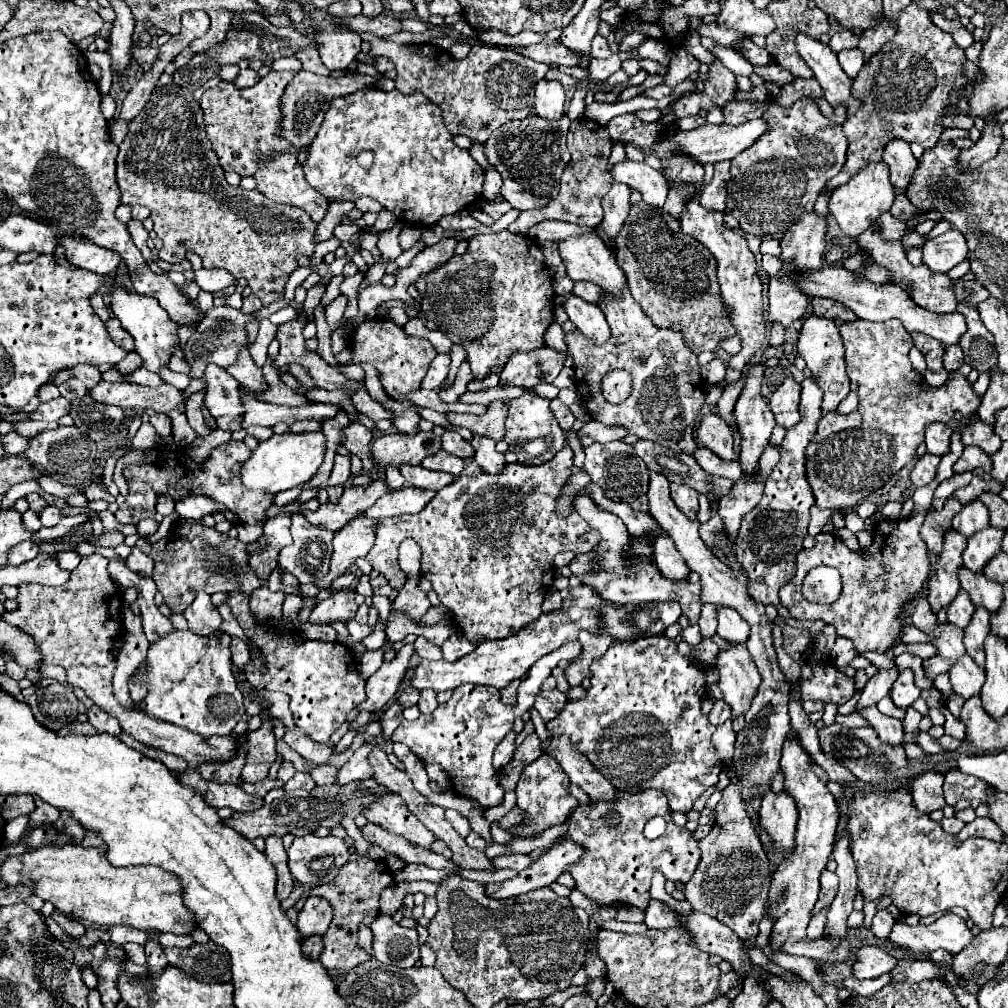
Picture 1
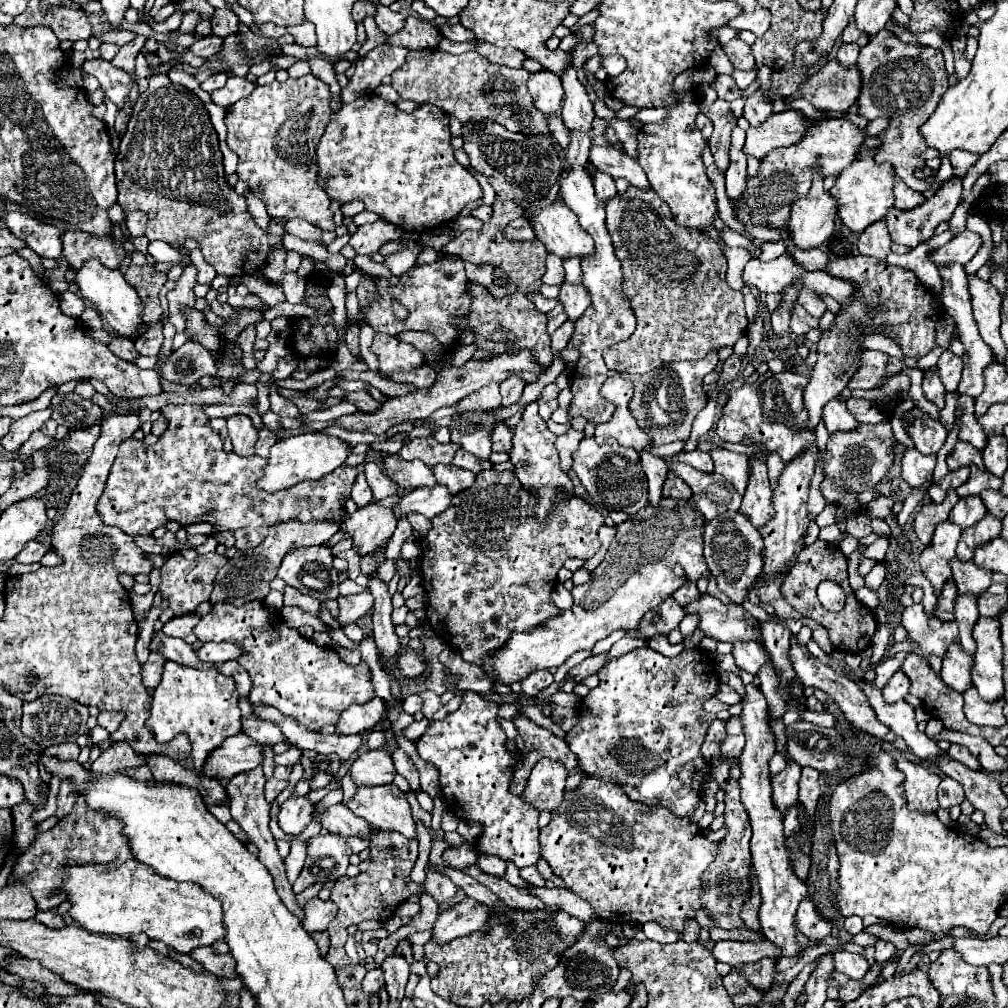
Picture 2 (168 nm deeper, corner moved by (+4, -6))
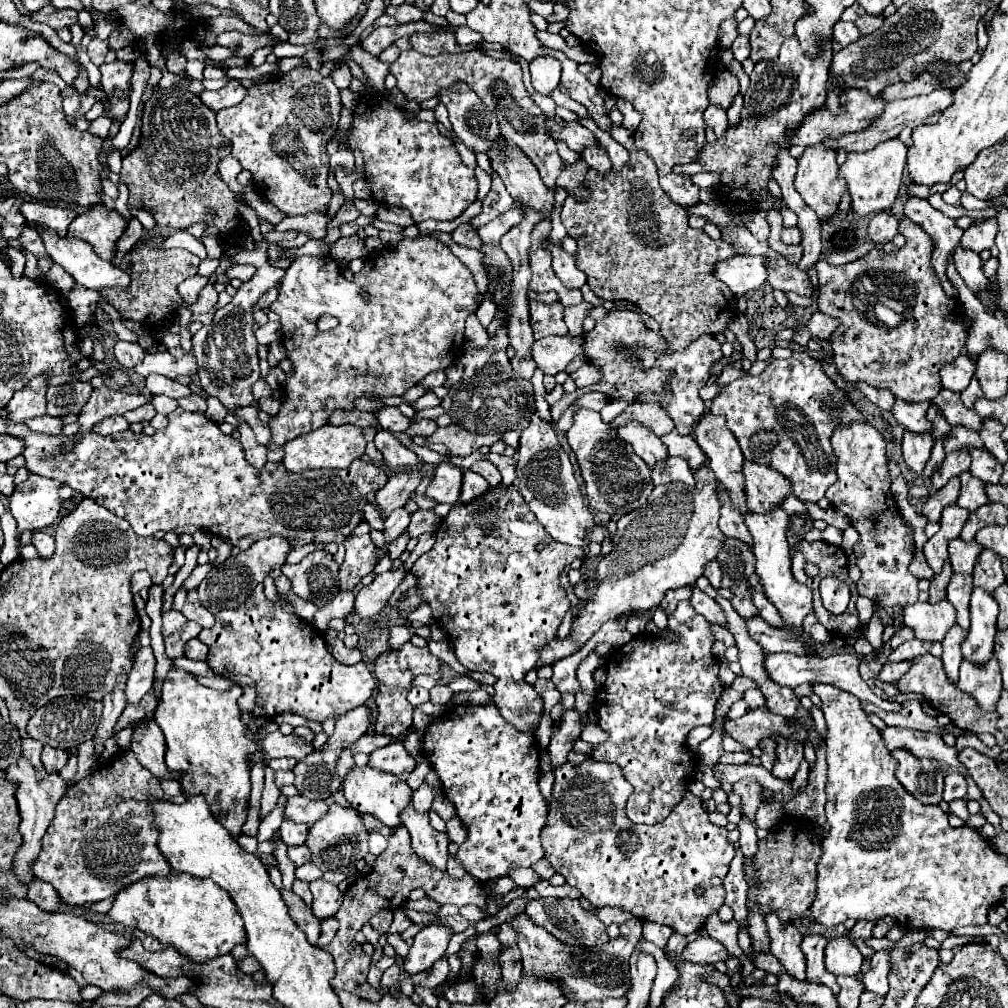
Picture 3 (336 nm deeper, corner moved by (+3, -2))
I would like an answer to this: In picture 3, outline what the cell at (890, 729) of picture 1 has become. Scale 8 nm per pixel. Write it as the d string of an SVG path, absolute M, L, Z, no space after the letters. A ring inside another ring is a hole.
M759 615L745 619L745 625L747 625L751 639L757 641L769 653L789 651L789 653L795 653L795 655L807 655L805 645L801 641L797 641L793 635L789 635L789 631L771 627L769 623L761 621Z

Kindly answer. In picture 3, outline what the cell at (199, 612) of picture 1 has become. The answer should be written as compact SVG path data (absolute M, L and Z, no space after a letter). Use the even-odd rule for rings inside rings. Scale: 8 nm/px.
M179 611L163 613L163 637L169 637L173 631L181 629L185 623L187 623L187 617Z

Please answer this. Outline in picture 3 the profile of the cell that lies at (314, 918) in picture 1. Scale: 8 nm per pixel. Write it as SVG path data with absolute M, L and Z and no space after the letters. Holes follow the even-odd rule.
M317 879L317 881L311 881L309 889L313 893L313 905L311 905L313 915L319 921L333 917L343 903L343 893L337 889L337 885L331 885L323 879Z

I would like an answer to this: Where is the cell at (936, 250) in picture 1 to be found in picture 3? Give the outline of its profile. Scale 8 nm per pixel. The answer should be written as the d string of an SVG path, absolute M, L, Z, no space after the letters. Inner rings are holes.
M987 219L981 225L969 227L961 237L963 249L973 249L975 253L981 253L983 249L991 249L997 235L997 219Z

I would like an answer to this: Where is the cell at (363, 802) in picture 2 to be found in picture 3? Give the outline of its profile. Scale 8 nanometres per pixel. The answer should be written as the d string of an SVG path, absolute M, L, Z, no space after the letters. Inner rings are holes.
M369 765L367 767L351 769L351 773L343 781L343 791L345 791L345 797L347 797L347 801L351 803L351 807L355 811L369 813L369 815L377 817L387 827L403 825L401 813L405 811L405 807L411 805L411 797L413 797L413 789L405 781L399 781L391 773L373 769Z

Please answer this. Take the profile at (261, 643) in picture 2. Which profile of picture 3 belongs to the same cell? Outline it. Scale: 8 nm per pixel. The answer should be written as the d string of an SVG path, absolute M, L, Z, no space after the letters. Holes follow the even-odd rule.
M257 585L241 607L219 611L215 625L201 629L199 639L209 645L207 663L215 673L247 675L255 681L255 715L275 717L295 713L323 723L329 717L339 717L363 705L375 689L375 677L363 661L355 665L339 663L329 653L321 633L311 623L285 613L279 605L269 601L263 593L263 585Z

